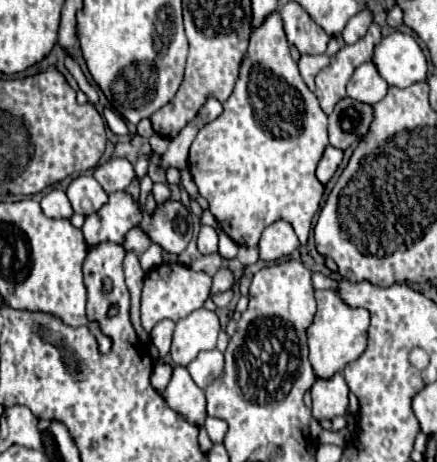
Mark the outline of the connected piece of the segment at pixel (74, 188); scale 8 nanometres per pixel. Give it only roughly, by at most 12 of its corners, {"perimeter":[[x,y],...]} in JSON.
{"perimeter":[[79,175],[67,187],[73,211],[91,215],[107,193],[91,175]]}

